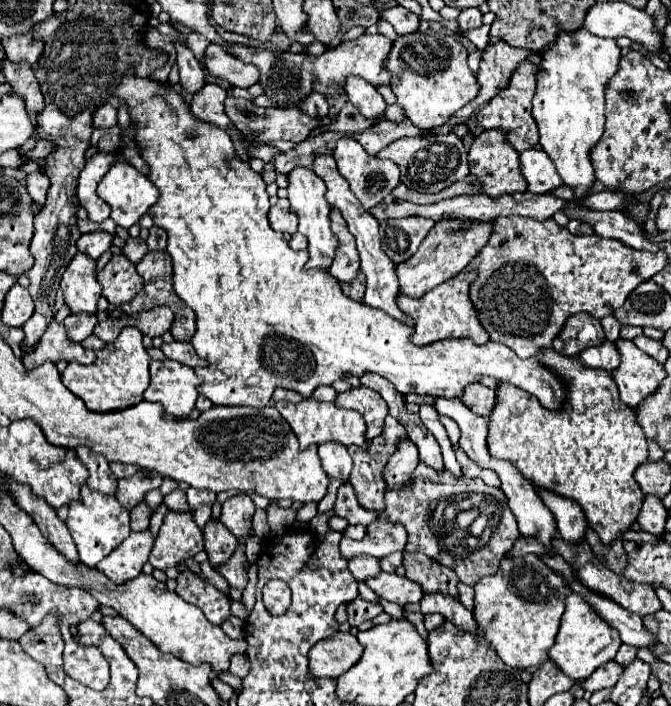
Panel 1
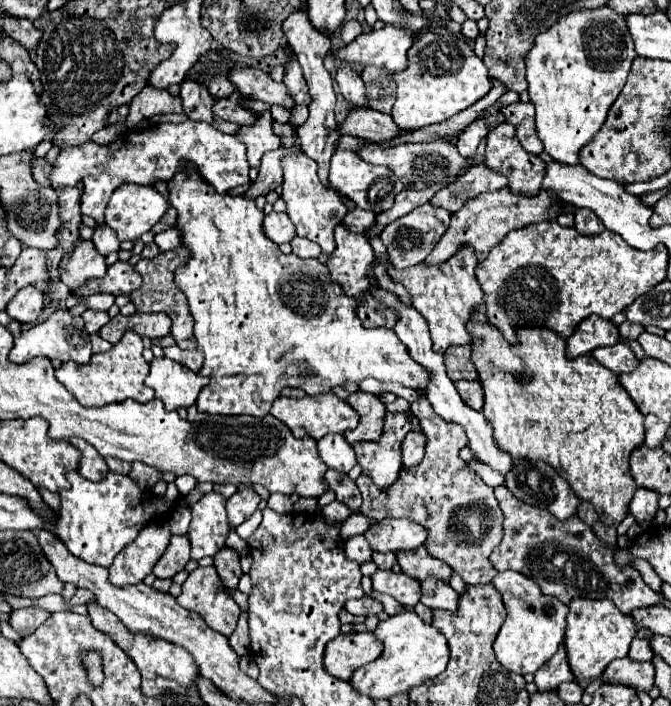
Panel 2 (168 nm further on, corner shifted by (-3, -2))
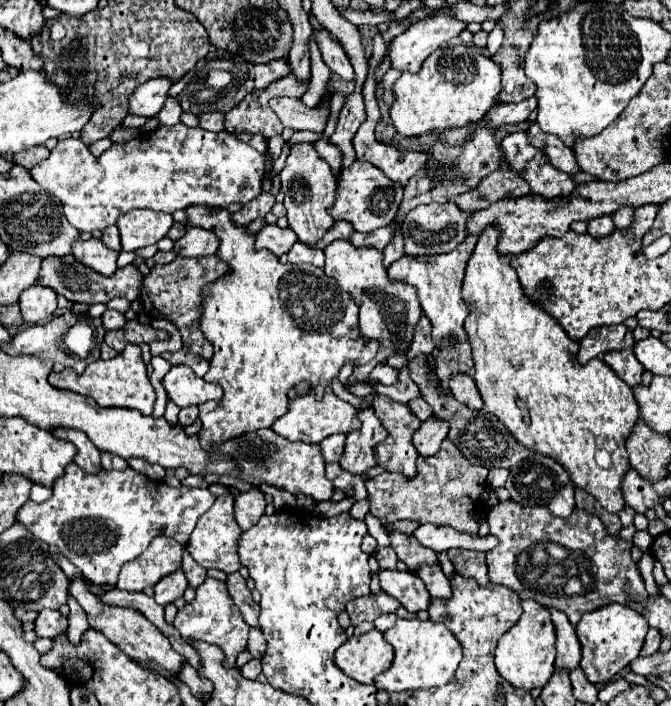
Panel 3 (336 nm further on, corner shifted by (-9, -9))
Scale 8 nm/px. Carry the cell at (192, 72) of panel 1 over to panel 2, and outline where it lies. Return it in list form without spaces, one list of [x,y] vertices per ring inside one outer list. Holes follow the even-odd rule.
[[[184,80],[180,84],[180,96],[182,96],[184,112],[190,120],[200,120],[200,122],[204,120],[204,122],[212,124],[214,128],[218,128],[220,132],[226,132],[226,134],[234,134],[238,130],[236,124],[230,124],[230,122],[212,114],[214,98],[210,98],[210,94],[206,94],[206,88],[198,86],[198,82]]]

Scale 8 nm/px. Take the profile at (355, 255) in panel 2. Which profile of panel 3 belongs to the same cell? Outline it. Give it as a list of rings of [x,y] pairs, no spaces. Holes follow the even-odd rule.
[[[334,241],[324,249],[326,265],[324,273],[328,277],[334,277],[340,285],[340,289],[348,291],[352,301],[360,307],[360,333],[366,341],[378,341],[380,349],[372,363],[356,365],[354,373],[350,375],[348,383],[372,383],[368,381],[368,373],[374,369],[376,363],[386,363],[390,355],[396,355],[398,351],[408,351],[414,339],[414,329],[422,317],[422,309],[416,297],[416,289],[412,285],[404,285],[400,281],[390,281],[386,277],[386,267],[382,265],[382,253],[376,249],[356,249],[348,241]]]

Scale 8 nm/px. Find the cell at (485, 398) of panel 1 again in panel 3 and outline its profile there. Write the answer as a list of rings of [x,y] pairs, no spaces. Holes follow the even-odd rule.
[[[468,373],[452,375],[450,377],[450,391],[460,403],[468,405],[470,409],[482,409],[482,397],[474,385],[472,375],[468,375]]]

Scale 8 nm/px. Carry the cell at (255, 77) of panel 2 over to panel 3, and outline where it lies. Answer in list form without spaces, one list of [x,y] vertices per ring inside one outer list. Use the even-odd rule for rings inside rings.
[[[274,97],[272,109],[280,117],[282,125],[290,127],[294,131],[310,129],[310,131],[322,133],[326,129],[328,117],[330,117],[330,101],[328,101],[328,109],[320,109],[320,107],[306,107],[300,99]]]

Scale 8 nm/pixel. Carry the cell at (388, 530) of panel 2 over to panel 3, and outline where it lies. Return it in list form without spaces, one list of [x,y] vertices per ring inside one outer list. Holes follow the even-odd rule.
[[[420,525],[414,531],[414,537],[434,551],[448,551],[448,549],[466,549],[466,551],[490,551],[498,545],[494,535],[472,535],[472,533],[460,533],[452,527],[436,527],[436,525]]]

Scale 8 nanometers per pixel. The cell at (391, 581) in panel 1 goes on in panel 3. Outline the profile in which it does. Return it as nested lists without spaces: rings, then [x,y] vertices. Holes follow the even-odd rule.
[[[380,571],[380,585],[384,593],[396,597],[410,613],[418,613],[430,605],[426,585],[410,571]]]

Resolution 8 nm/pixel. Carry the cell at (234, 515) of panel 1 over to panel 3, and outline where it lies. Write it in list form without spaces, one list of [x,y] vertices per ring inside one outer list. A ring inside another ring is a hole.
[[[258,489],[236,495],[234,511],[236,511],[236,521],[240,529],[248,531],[252,525],[256,525],[258,519],[264,515],[264,507],[266,507],[264,493],[260,493]]]

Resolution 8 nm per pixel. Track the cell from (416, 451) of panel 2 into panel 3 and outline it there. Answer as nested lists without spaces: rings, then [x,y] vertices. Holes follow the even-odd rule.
[[[430,417],[428,421],[424,421],[418,431],[414,433],[414,447],[418,449],[420,455],[428,457],[434,455],[440,449],[440,443],[446,439],[448,435],[448,421],[438,419],[438,417]]]

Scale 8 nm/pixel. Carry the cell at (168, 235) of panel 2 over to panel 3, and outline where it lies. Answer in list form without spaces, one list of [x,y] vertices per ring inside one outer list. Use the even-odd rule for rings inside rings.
[[[188,227],[186,235],[176,241],[174,253],[180,257],[208,257],[218,249],[218,239],[212,231],[202,227]]]

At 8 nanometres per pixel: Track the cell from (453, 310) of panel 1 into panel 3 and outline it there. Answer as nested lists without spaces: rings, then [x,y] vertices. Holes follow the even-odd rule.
[[[468,235],[454,251],[444,253],[440,257],[424,257],[420,261],[420,257],[400,257],[398,261],[394,261],[388,267],[388,279],[392,281],[402,281],[402,283],[410,283],[418,289],[418,297],[420,297],[420,305],[422,305],[422,313],[430,319],[432,323],[432,339],[436,343],[438,349],[448,345],[448,339],[454,337],[458,341],[466,339],[466,331],[464,331],[464,319],[468,317],[468,307],[462,301],[460,289],[462,289],[462,279],[464,279],[464,269],[466,263],[476,247],[478,237],[476,235]]]

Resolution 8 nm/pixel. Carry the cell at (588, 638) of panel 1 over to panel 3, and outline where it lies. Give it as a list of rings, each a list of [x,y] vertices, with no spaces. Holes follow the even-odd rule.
[[[610,603],[606,607],[586,613],[576,625],[576,633],[582,643],[580,667],[584,669],[586,679],[596,685],[596,683],[606,683],[614,675],[618,675],[640,655],[646,631],[648,631],[648,623],[644,621],[644,617],[628,605]]]

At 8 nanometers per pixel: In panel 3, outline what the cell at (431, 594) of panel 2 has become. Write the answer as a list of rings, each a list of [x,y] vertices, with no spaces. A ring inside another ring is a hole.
[[[422,565],[420,569],[416,569],[416,575],[424,581],[428,593],[432,597],[448,599],[452,595],[450,581],[448,581],[448,577],[442,573],[442,569],[438,565]]]

